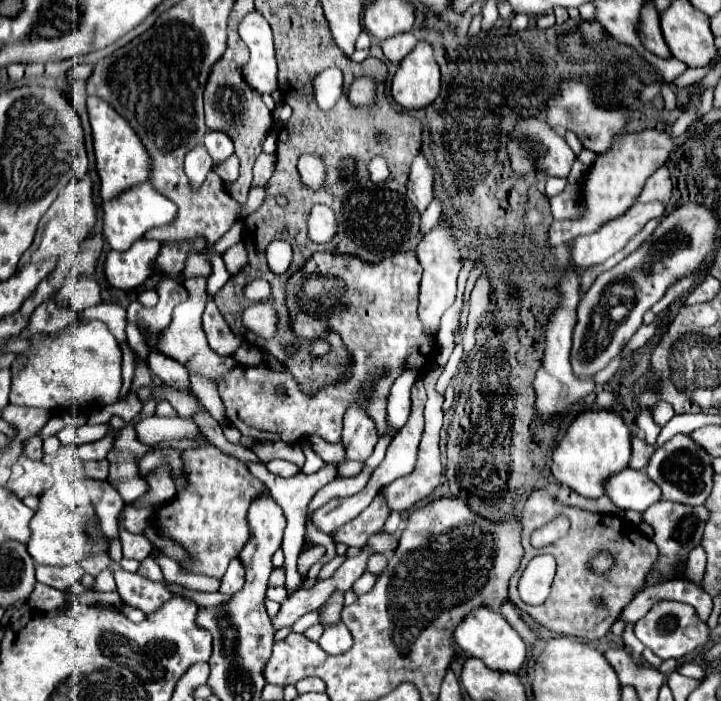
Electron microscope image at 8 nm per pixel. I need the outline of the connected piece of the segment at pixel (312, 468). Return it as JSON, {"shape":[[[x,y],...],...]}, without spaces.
{"shape":[[[303,440],[303,442],[301,442],[301,450],[303,450],[303,454],[305,454],[305,466],[301,468],[301,472],[305,472],[305,474],[317,472],[317,470],[325,464],[325,462],[319,458],[319,454],[313,450],[311,440]]]}

